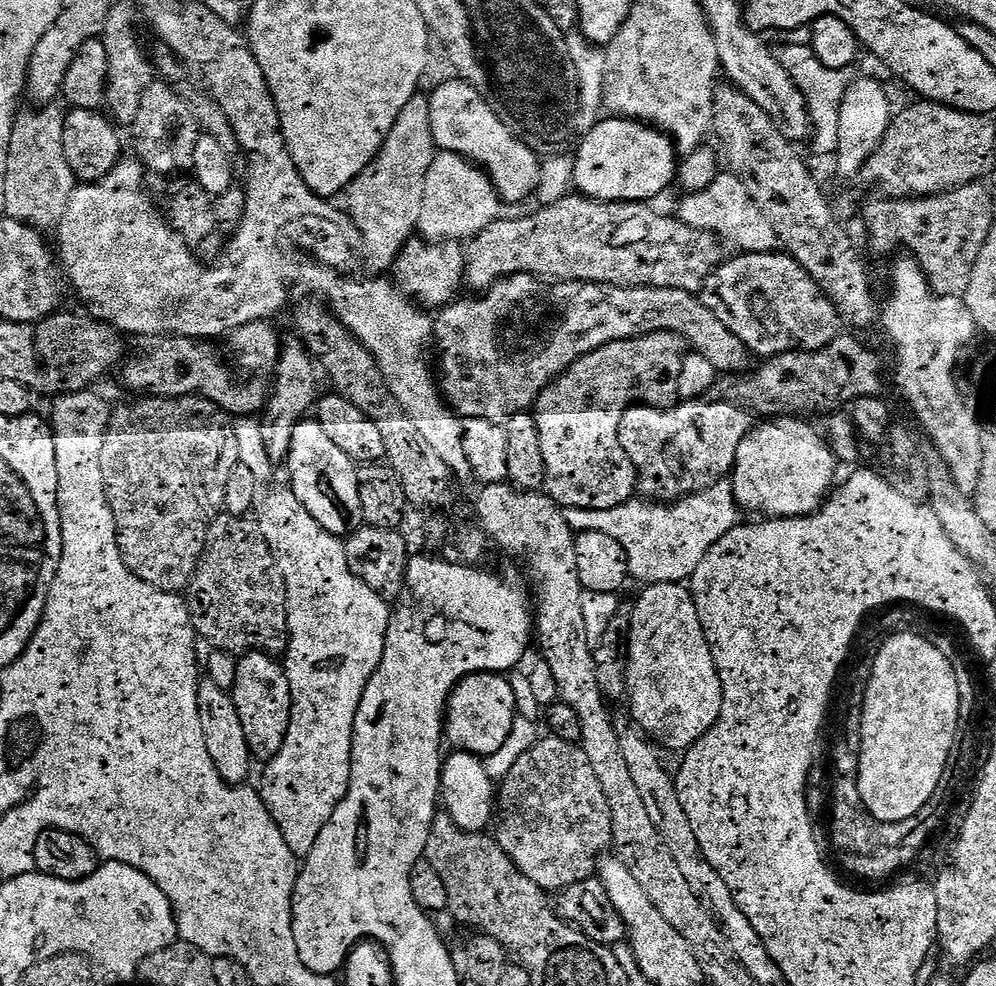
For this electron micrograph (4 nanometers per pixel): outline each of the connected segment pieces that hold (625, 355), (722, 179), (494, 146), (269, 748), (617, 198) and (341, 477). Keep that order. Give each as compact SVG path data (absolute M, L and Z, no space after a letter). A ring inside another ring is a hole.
M651 332L645 336L635 336L629 340L615 340L571 364L560 376L557 376L547 388L541 392L534 405L534 417L536 420L538 438L541 444L542 462L544 463L544 485L543 491L561 509L581 508L582 510L610 510L614 506L622 506L637 495L636 471L627 456L625 456L620 445L620 423L622 414L627 408L643 406L646 408L671 408L678 400L678 374L682 370L682 362L686 355L685 341L673 332Z
M719 174L714 178L710 186L697 193L690 193L683 197L680 204L678 219L686 226L694 230L711 232L713 236L719 238L729 249L737 253L745 252L775 252L778 248L778 241L770 222L762 218L758 206L746 194L742 182L731 174Z
M451 78L437 86L428 96L430 130L437 149L457 152L487 173L504 202L516 204L533 195L536 181L540 179L541 161L535 152L517 139L490 110L488 103L477 94L472 85L459 78Z
M249 652L241 655L236 661L236 677L230 695L234 702L234 710L238 714L238 722L242 726L242 734L246 736L249 752L260 762L274 759L278 750L282 750L282 742L286 742L286 730L290 726L290 714L292 713L290 682L283 667L266 652Z
M627 118L597 119L593 128L583 133L584 141L574 152L574 174L572 182L577 193L589 200L605 202L652 202L677 179L678 153L669 137L663 132L643 123Z
M305 418L294 426L293 437L286 459L290 490L298 502L306 508L306 514L331 536L347 538L359 528L365 527L360 497L360 474L334 441L326 435L326 430L314 418Z

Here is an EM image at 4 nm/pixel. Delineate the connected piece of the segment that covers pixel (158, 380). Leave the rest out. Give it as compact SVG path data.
M139 336L134 341L134 352L129 355L125 364L121 367L123 384L138 396L160 396L164 399L182 396L202 396L218 405L230 416L243 416L252 418L259 415L269 397L269 389L260 378L248 378L246 382L238 383L233 380L229 370L220 360L219 356L203 341L191 337L182 336Z

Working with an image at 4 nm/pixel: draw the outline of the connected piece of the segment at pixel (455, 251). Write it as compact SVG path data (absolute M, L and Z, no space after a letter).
M412 238L399 253L393 267L392 278L401 292L421 307L438 310L447 307L463 287L466 254L457 241L431 242Z

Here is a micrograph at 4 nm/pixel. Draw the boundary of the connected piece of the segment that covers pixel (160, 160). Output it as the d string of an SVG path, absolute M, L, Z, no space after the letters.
M154 82L142 94L142 103L138 106L138 118L130 125L132 144L136 147L135 159L139 160L145 169L157 172L160 176L172 176L175 172L191 173L194 168L194 148L202 135L202 129L196 125L196 116L188 109L188 104L172 88L160 82Z

